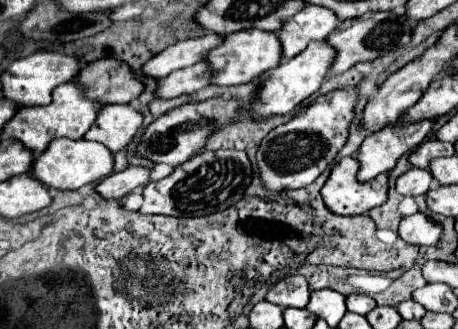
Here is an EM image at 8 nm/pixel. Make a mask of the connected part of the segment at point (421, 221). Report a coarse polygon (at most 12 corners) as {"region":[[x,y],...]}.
{"region":[[424,213],[402,217],[398,235],[412,245],[436,245],[440,225]]}

